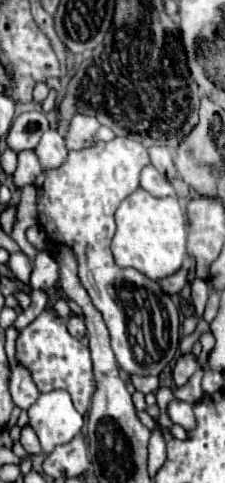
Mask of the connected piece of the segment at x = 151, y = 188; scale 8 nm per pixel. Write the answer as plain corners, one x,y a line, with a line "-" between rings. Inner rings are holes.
148,164
144,168
144,172
140,174
140,186
150,192
156,198
164,198
164,196
176,196
172,184
168,182
168,178
164,174
160,174
152,164

